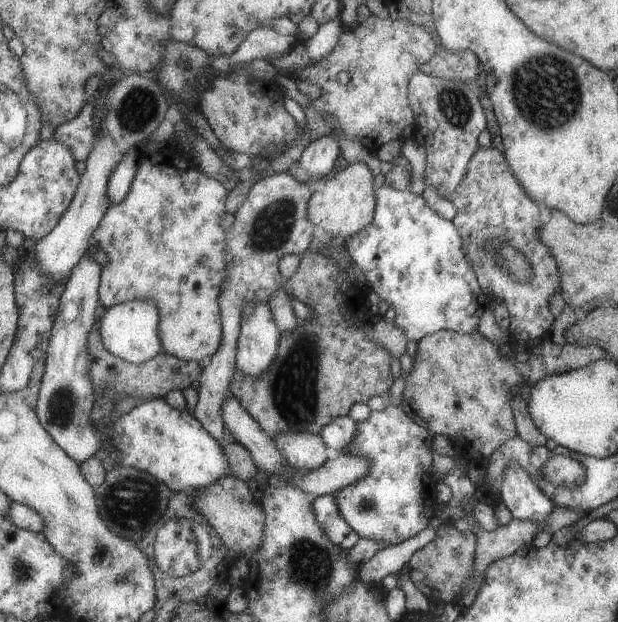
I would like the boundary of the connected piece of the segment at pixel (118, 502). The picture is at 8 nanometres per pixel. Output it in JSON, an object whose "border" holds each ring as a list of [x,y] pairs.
{"border":[[[135,467],[109,468],[105,482],[96,488],[100,516],[120,537],[139,542],[163,518],[174,492],[151,473]]]}

